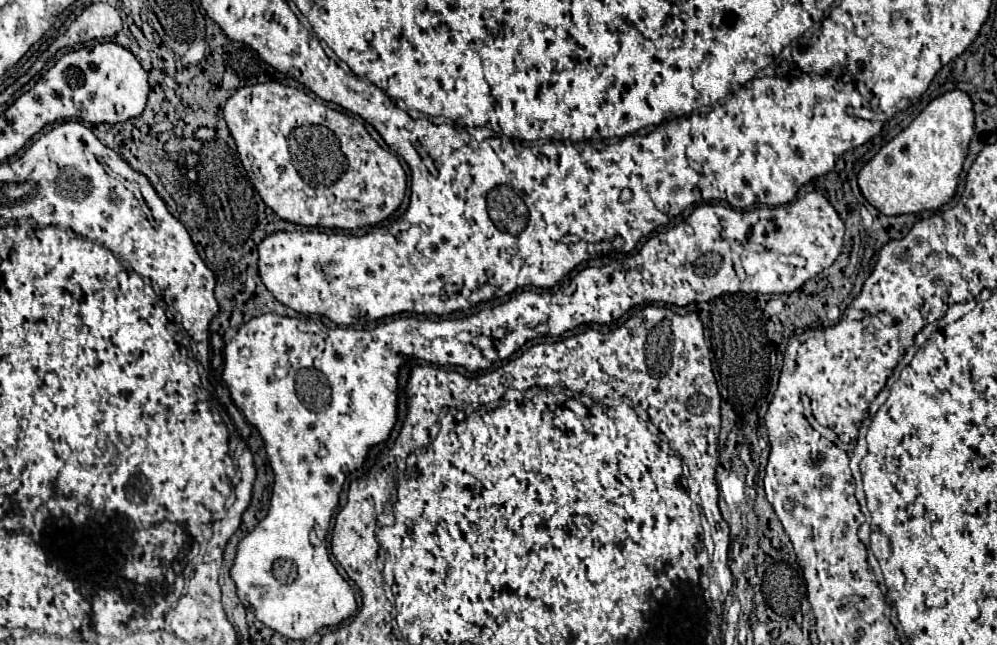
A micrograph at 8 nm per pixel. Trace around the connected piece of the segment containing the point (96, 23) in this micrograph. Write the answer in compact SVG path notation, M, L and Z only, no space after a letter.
M91 4L83 10L81 16L75 18L75 22L69 26L69 30L57 38L55 42L65 48L73 44L81 44L95 38L109 38L115 36L121 30L121 16L119 10L109 4Z

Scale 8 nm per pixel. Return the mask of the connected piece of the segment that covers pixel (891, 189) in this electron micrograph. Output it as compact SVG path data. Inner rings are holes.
M949 90L931 100L923 112L891 142L887 142L859 172L859 188L865 200L887 216L939 210L955 192L963 160L975 130L973 100L965 90Z

